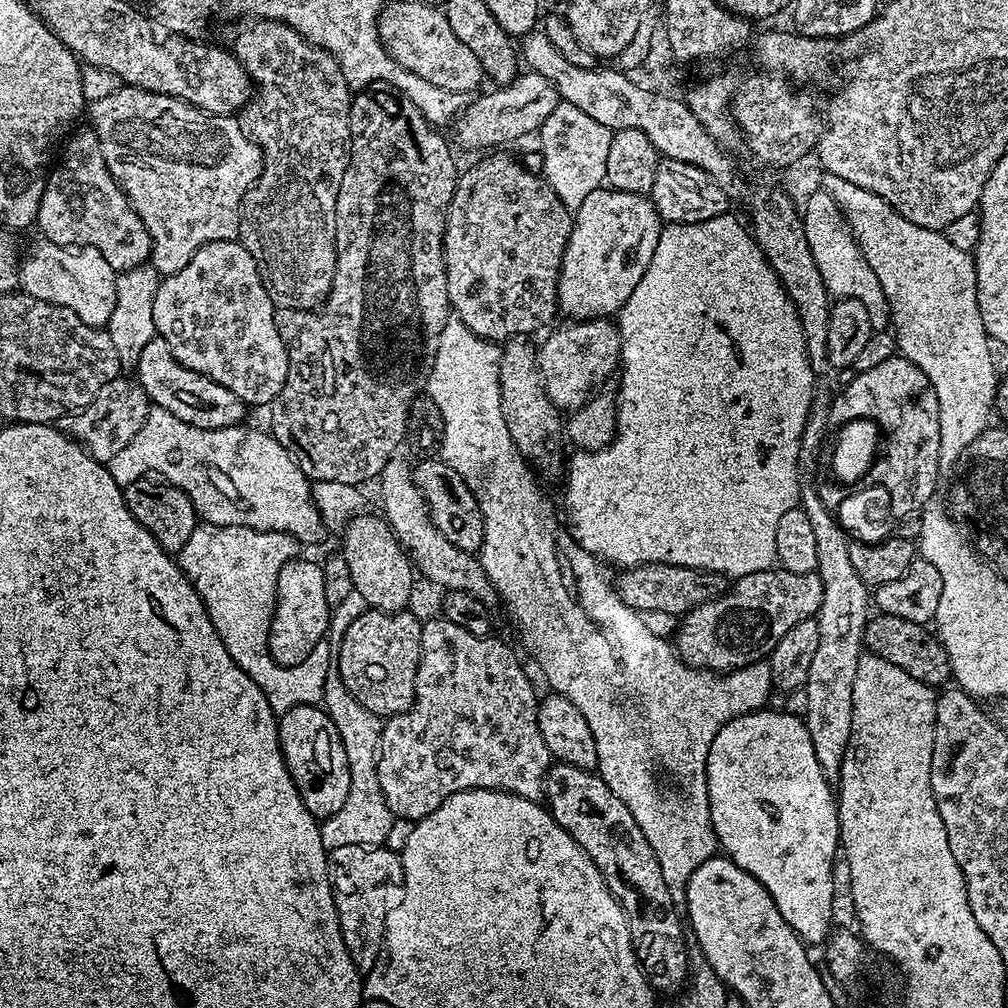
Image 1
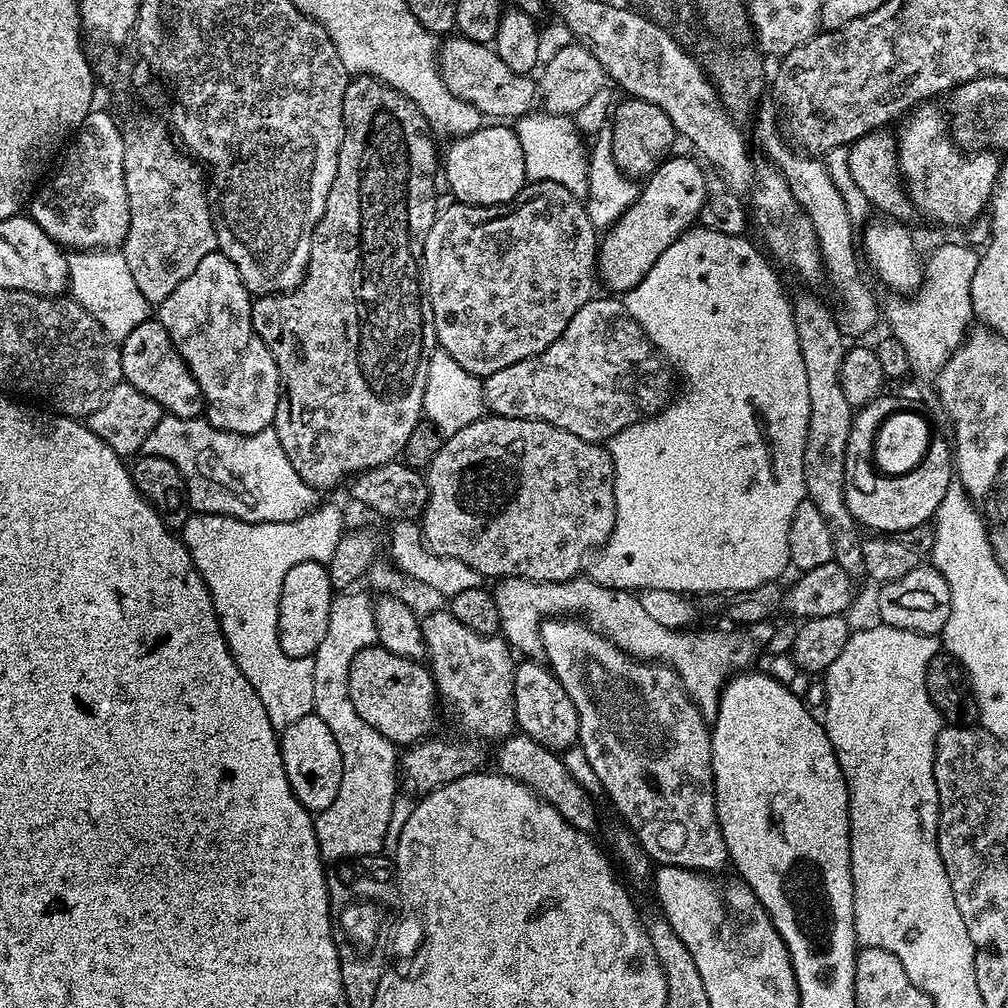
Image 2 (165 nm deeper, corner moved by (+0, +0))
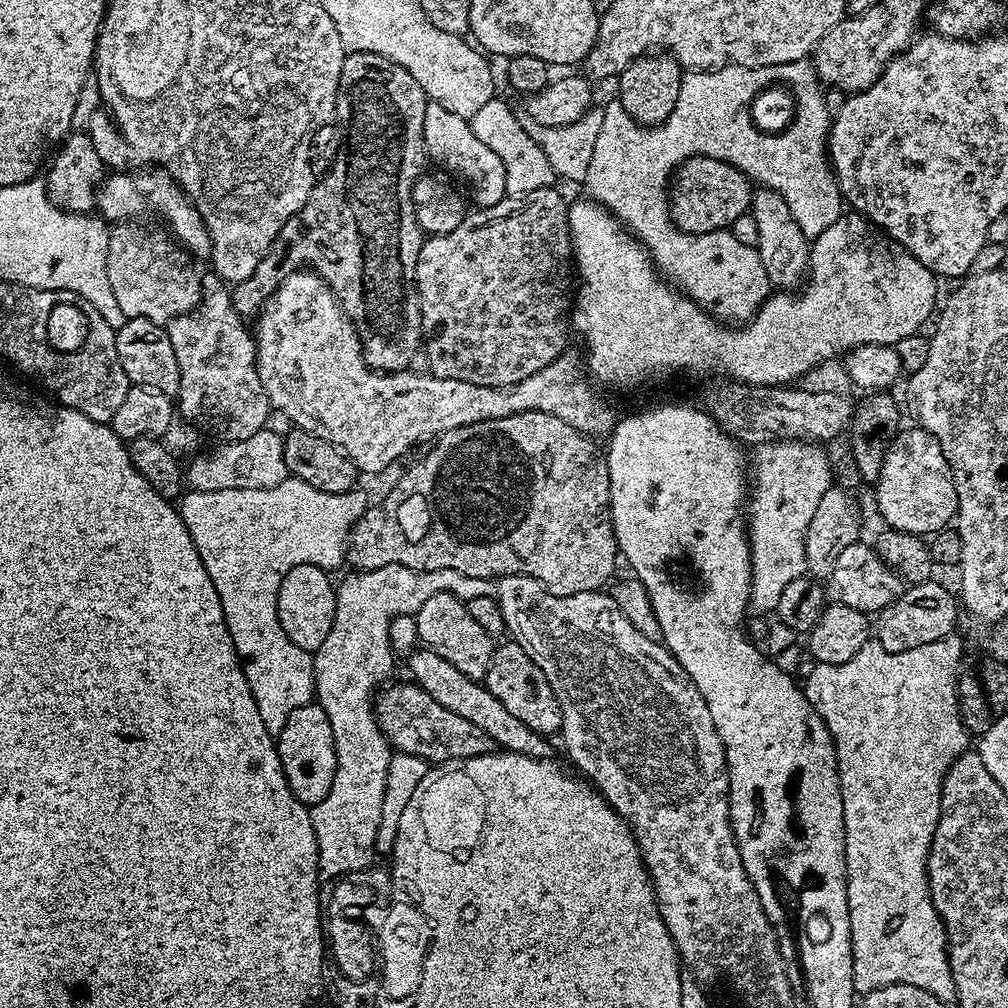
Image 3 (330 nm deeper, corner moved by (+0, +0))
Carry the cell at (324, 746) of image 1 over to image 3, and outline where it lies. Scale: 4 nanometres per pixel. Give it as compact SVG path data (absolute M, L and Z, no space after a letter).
M315 702L298 706L298 710L286 718L286 726L282 726L275 742L284 777L294 798L309 806L322 804L326 794L330 794L336 769L334 730L330 730L330 718L326 718L326 710L322 710L322 706Z

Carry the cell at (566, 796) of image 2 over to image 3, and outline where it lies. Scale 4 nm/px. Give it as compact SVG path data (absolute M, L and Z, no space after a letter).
M415 682L407 683L389 683L384 686L389 688L381 687L374 700L376 720L396 752L414 754L435 766L445 764L447 760L474 758L493 751L490 734L482 734L478 726L466 722L466 718L458 718L458 714L446 710L446 706L438 706L438 702L434 702L434 698L430 698L430 694L426 694L426 690L419 688Z

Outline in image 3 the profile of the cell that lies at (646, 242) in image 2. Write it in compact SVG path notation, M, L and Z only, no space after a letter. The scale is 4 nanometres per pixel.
M709 156L690 157L675 170L670 184L671 221L691 236L719 232L751 209L753 191L753 181L733 164Z

